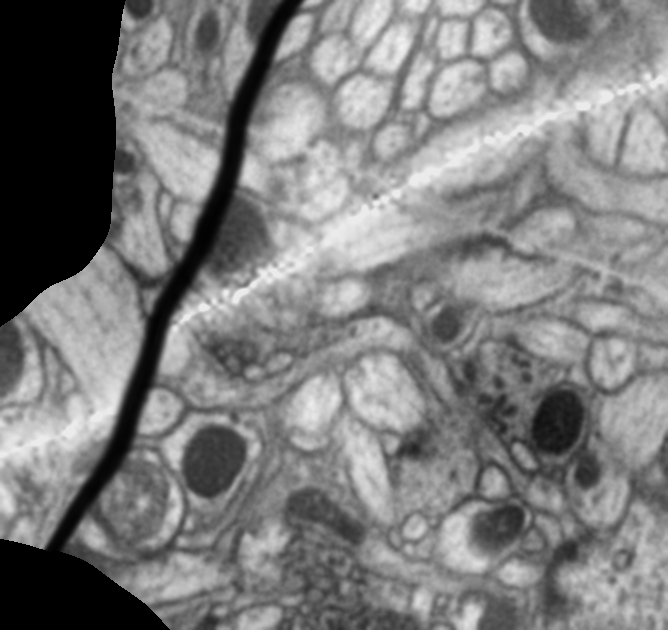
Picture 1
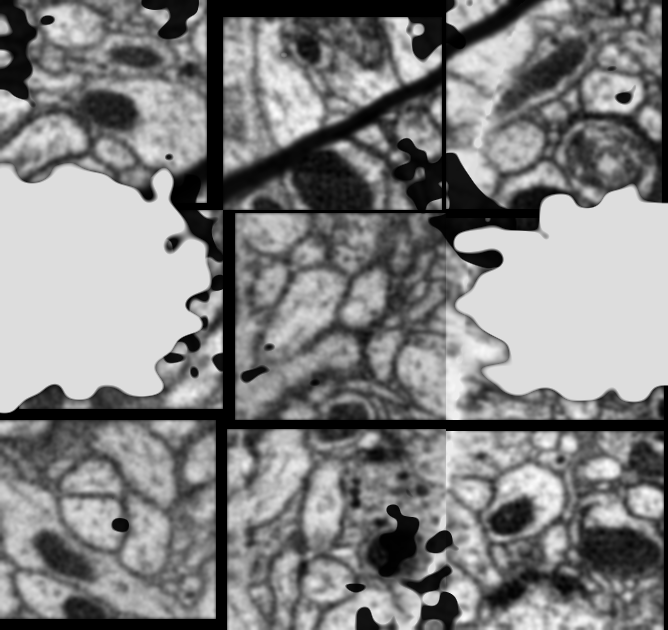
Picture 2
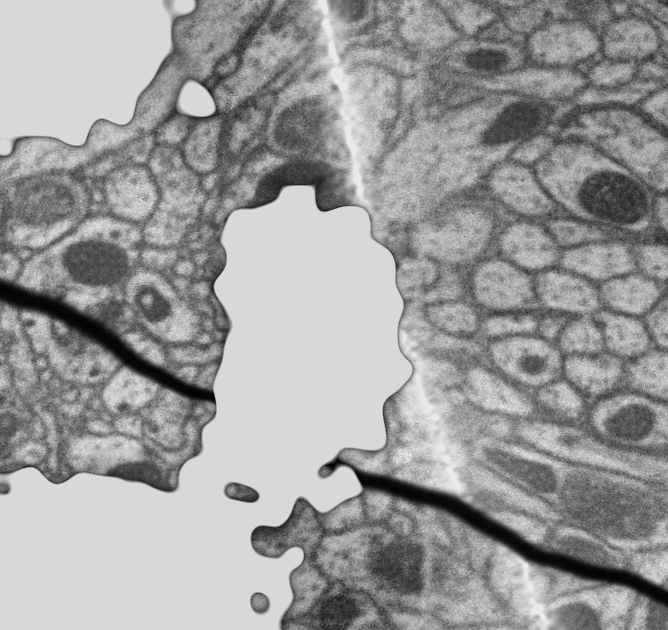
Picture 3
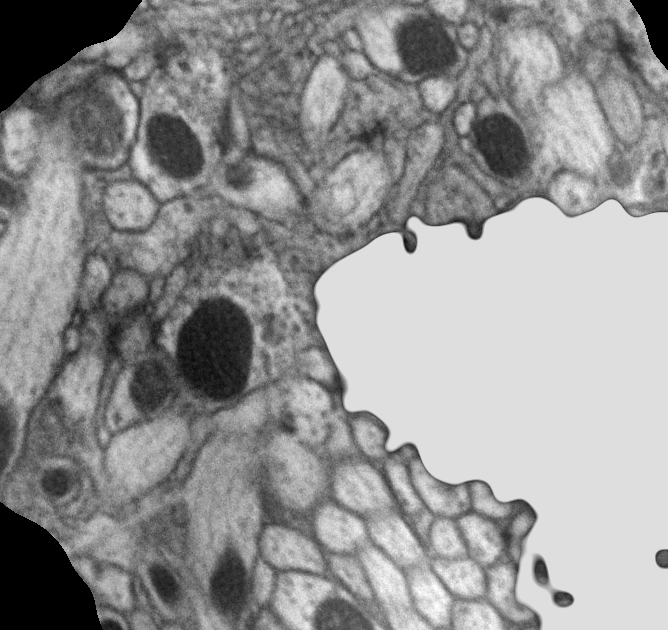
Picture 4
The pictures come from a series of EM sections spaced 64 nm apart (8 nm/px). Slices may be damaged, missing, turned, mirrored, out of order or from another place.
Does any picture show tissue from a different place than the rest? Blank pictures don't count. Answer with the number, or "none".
none

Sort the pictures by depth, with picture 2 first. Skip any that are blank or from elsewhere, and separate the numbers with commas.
2, 1, 4, 3

